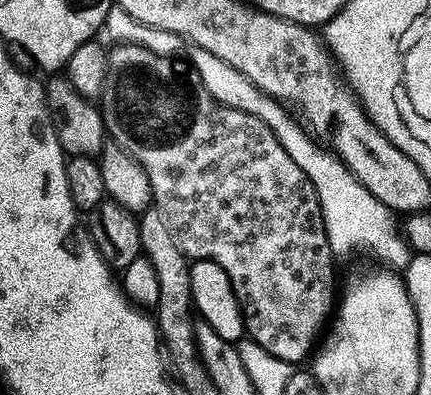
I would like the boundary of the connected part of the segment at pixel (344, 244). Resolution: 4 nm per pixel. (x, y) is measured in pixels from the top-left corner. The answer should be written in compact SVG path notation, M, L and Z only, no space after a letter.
M270 96L266 101L245 101L245 112L255 115L271 129L275 139L283 145L283 151L291 155L291 159L305 172L307 179L315 187L333 254L341 258L356 249L370 249L375 256L382 257L385 261L391 260L393 249L403 245L402 238L398 234L397 238L389 230L395 220L394 214L382 201L375 199L375 195L371 195L371 191L363 187L363 183L359 183L356 175L342 165L340 157L303 131L302 122L296 116L289 117L290 110Z

